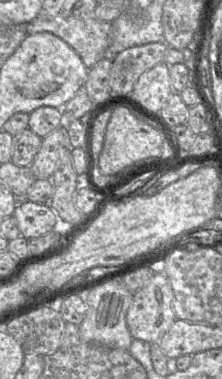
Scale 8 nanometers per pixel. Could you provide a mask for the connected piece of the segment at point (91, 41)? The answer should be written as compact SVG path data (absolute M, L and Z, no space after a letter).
M37 16L26 25L28 35L50 32L64 40L90 69L104 56L111 43L111 22L94 17Z

